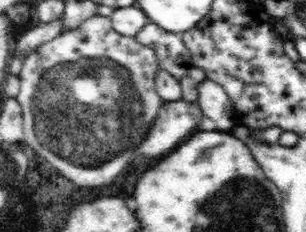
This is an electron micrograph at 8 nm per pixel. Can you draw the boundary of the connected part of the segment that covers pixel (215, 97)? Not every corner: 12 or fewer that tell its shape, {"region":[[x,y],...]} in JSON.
{"region":[[205,79],[199,106],[215,129],[231,133],[236,111],[227,93]]}

